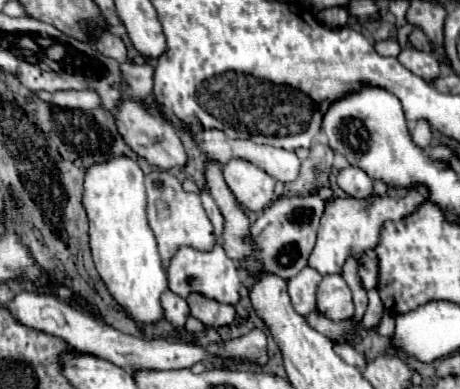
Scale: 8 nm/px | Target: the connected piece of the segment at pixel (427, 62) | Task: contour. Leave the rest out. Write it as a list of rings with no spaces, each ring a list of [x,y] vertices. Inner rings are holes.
[[[404,48],[398,54],[398,60],[402,62],[402,66],[406,66],[410,72],[414,72],[424,80],[434,80],[442,72],[438,66],[438,58],[434,58],[434,54],[420,52],[416,48]]]

